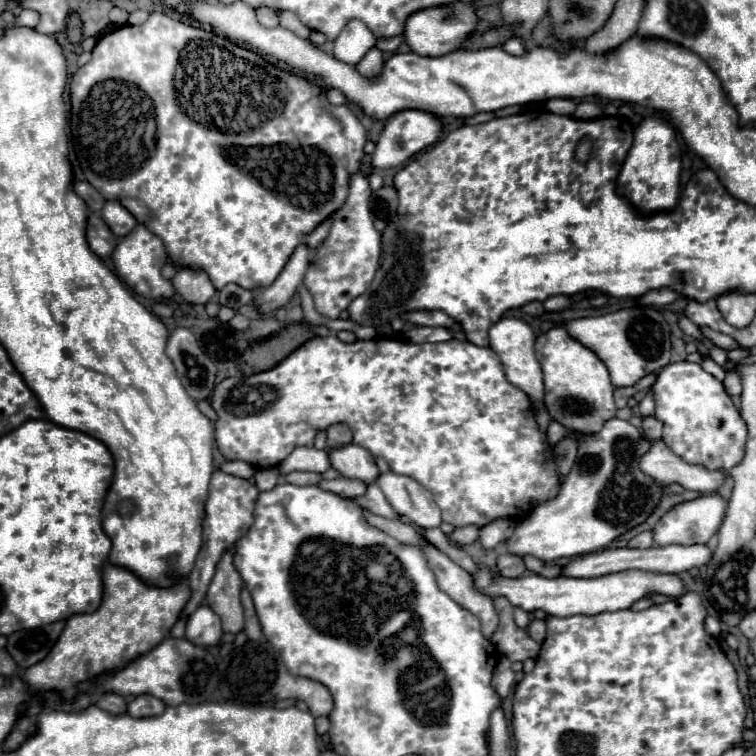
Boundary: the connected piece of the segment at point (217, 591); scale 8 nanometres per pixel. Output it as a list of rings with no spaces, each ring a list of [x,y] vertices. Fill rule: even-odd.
[[[227,551],[207,591],[207,605],[221,617],[225,633],[239,633],[243,629],[243,607],[241,607],[241,575],[233,567],[233,555]]]

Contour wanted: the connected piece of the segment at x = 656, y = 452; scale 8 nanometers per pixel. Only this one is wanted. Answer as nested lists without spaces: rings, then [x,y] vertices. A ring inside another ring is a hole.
[[[663,441],[653,443],[653,447],[641,457],[639,467],[661,487],[679,483],[681,487],[699,493],[715,491],[727,479],[727,473],[723,471],[709,471],[701,465],[689,465],[681,461],[673,451],[667,449]]]

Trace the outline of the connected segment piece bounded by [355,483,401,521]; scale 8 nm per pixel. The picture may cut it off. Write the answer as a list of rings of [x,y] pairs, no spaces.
[[[375,483],[369,485],[367,487],[367,495],[355,499],[355,503],[361,505],[361,507],[365,507],[365,509],[369,509],[375,515],[381,515],[381,517],[387,517],[387,519],[393,519],[393,521],[399,521],[401,519],[401,515],[397,511],[393,511],[391,503],[385,499],[383,491]]]

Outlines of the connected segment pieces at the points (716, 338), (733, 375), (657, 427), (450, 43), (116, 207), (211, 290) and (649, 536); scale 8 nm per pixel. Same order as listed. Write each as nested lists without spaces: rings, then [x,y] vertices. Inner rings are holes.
[[[703,327],[701,331],[703,331],[703,335],[705,335],[707,339],[711,339],[715,345],[719,345],[719,347],[723,347],[723,349],[727,349],[727,351],[731,351],[731,349],[737,349],[737,347],[739,347],[739,345],[735,343],[735,339],[733,339],[733,337],[729,337],[729,335],[725,335],[725,333],[713,331],[713,329],[709,329],[709,327]]]
[[[731,369],[727,373],[727,393],[729,395],[739,395],[741,393],[741,375],[737,373],[737,369]]]
[[[647,417],[643,419],[643,435],[649,441],[657,441],[661,439],[661,423],[655,417]]]
[[[451,3],[445,7],[433,7],[433,9],[423,9],[413,13],[407,23],[405,23],[405,39],[411,51],[417,55],[427,55],[427,57],[437,57],[437,55],[447,55],[449,51],[463,49],[465,41],[475,33],[477,27],[477,13],[473,5],[467,3]]]
[[[107,201],[103,207],[103,219],[109,225],[109,229],[117,235],[117,237],[125,237],[129,235],[129,231],[133,231],[133,227],[137,227],[135,217],[117,201]]]
[[[181,269],[171,281],[175,291],[191,305],[197,305],[197,303],[205,305],[217,293],[207,273],[201,269]]]
[[[643,531],[643,533],[639,533],[637,537],[633,537],[631,541],[629,541],[629,547],[635,547],[635,549],[649,549],[649,547],[653,547],[655,545],[655,541],[653,541],[653,531]]]

